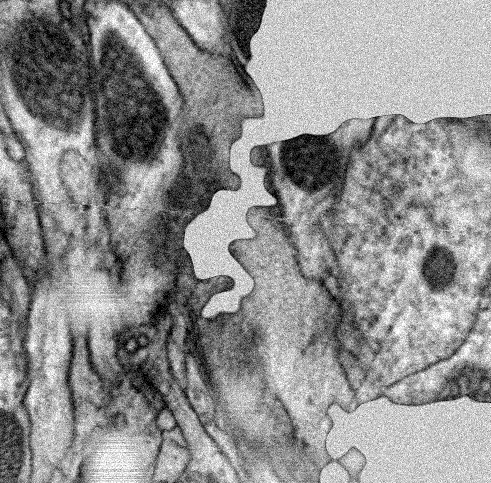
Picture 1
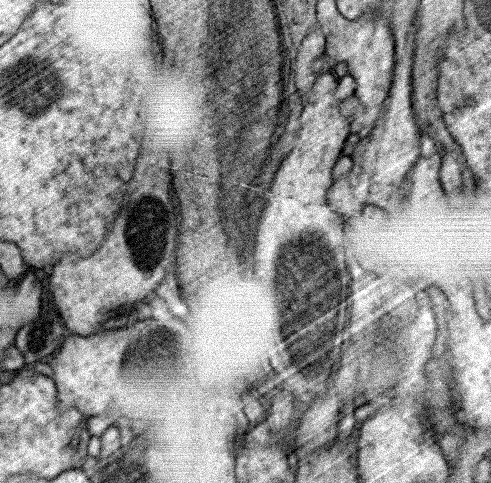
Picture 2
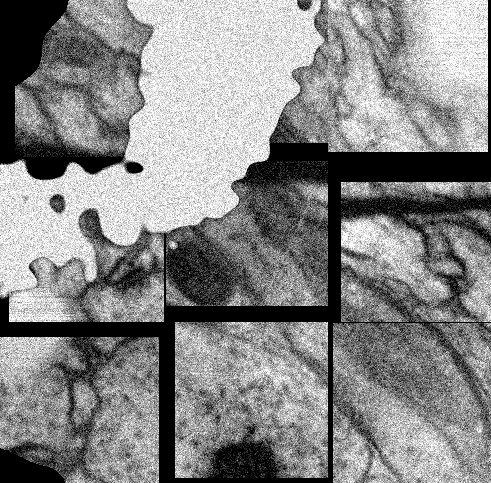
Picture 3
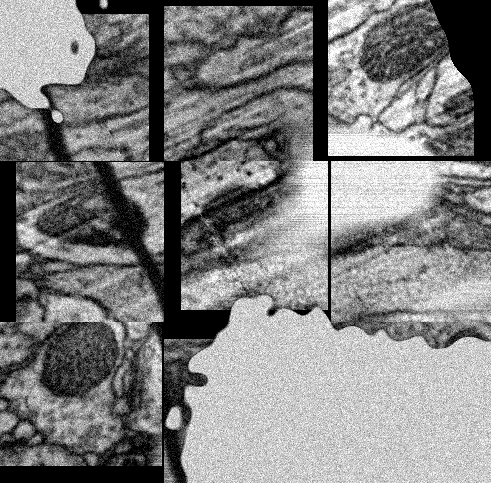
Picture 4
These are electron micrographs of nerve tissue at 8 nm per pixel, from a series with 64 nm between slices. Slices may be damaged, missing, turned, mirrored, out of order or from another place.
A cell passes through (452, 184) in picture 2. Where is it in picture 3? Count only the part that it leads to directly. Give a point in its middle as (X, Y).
(426, 117)

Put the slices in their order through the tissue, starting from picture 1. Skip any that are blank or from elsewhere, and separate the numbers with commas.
1, 4, 2, 3

